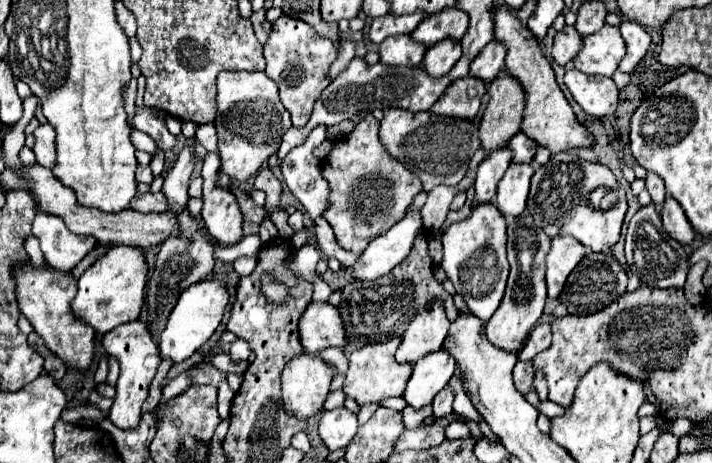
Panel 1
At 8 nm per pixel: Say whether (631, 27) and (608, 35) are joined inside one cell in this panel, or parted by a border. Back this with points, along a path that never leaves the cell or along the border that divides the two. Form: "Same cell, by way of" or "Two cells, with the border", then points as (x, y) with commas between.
Two cells, with the border (618, 69), (619, 64), (623, 59), (623, 56), (625, 56), (626, 54), (625, 41), (622, 39), (619, 27)

